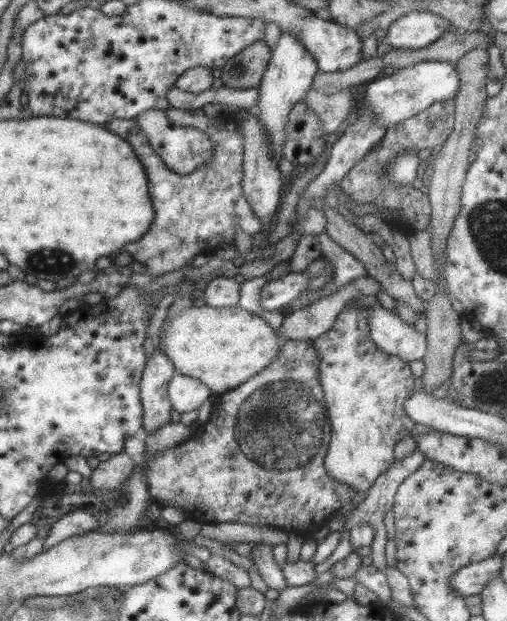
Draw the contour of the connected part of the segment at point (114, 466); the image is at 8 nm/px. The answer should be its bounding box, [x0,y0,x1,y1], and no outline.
[90,452,135,493]

